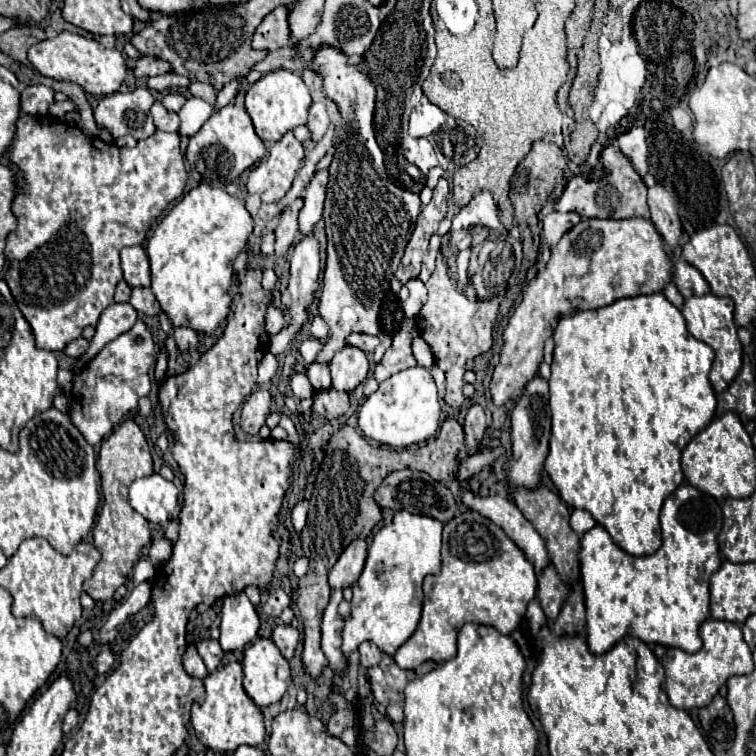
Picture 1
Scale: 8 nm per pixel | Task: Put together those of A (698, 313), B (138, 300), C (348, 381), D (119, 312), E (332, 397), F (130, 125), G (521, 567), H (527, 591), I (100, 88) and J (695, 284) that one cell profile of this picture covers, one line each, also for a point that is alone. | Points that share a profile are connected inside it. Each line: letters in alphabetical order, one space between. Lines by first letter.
A
B
C
D
E
F
G H
I
J

